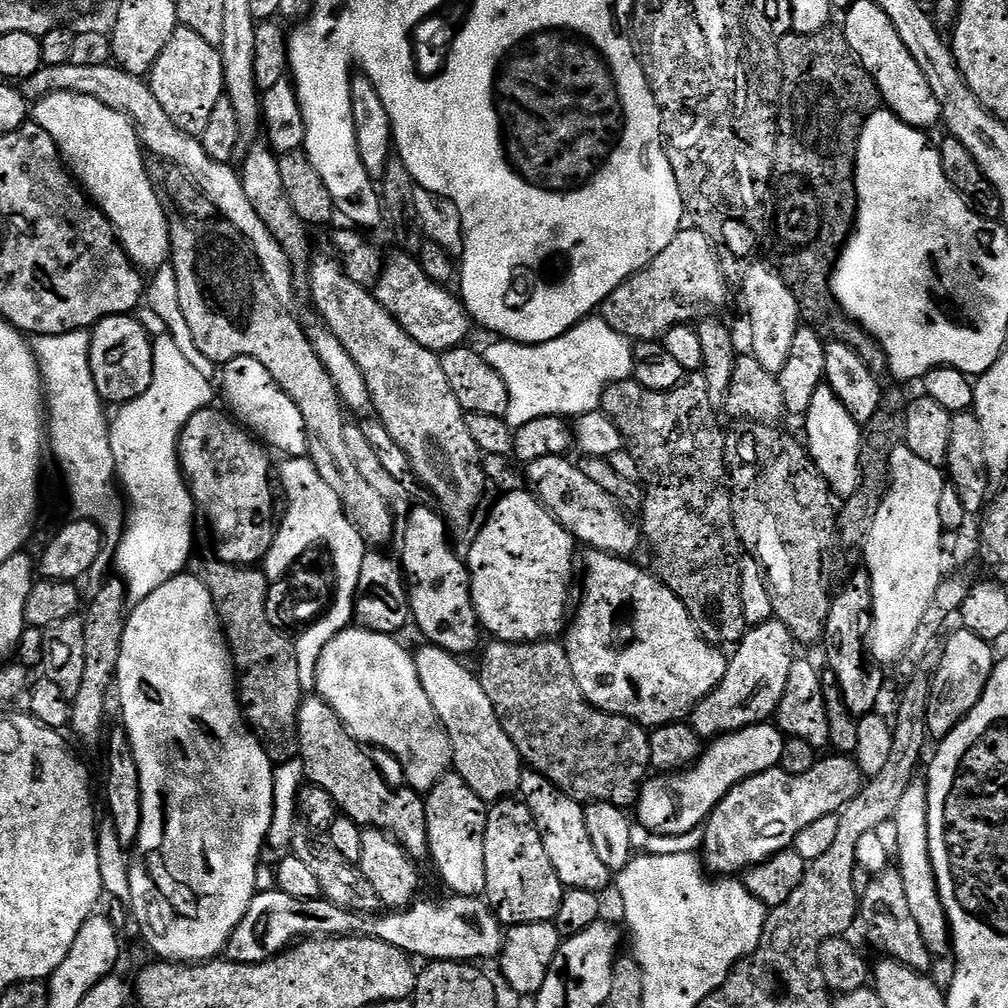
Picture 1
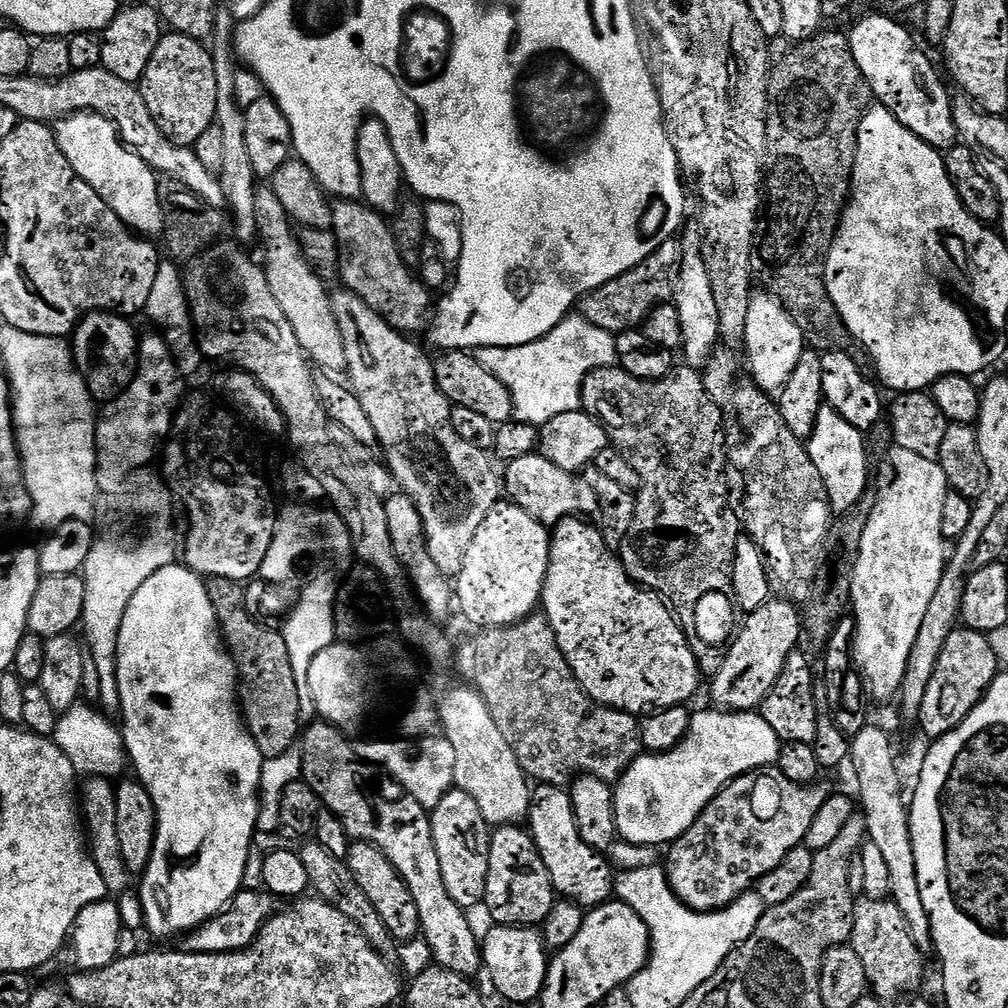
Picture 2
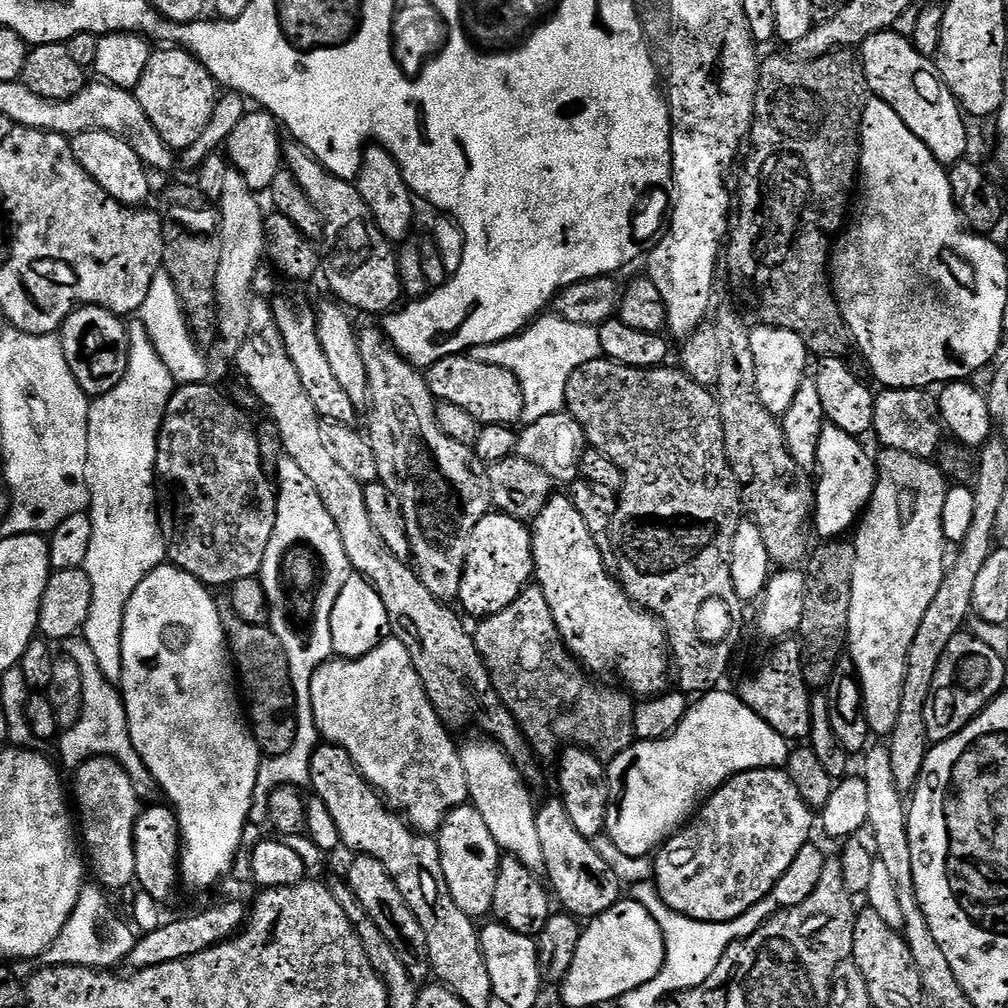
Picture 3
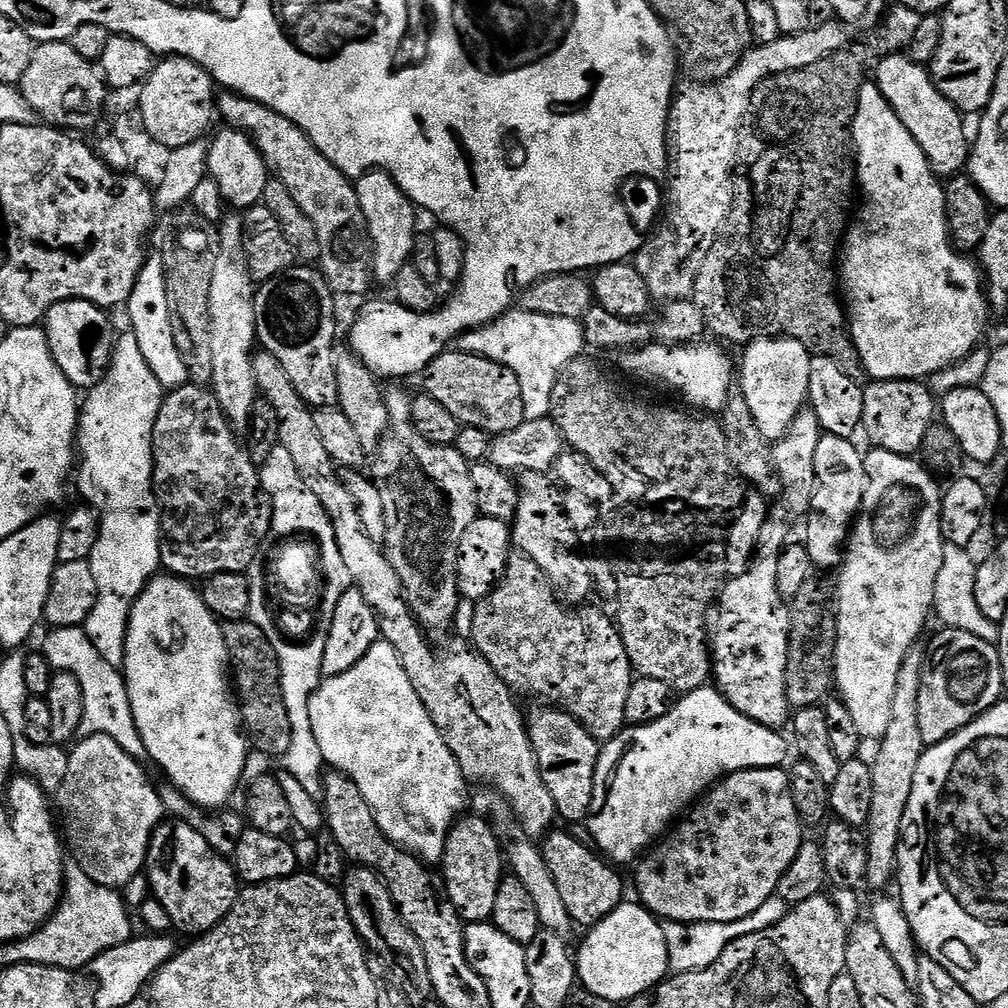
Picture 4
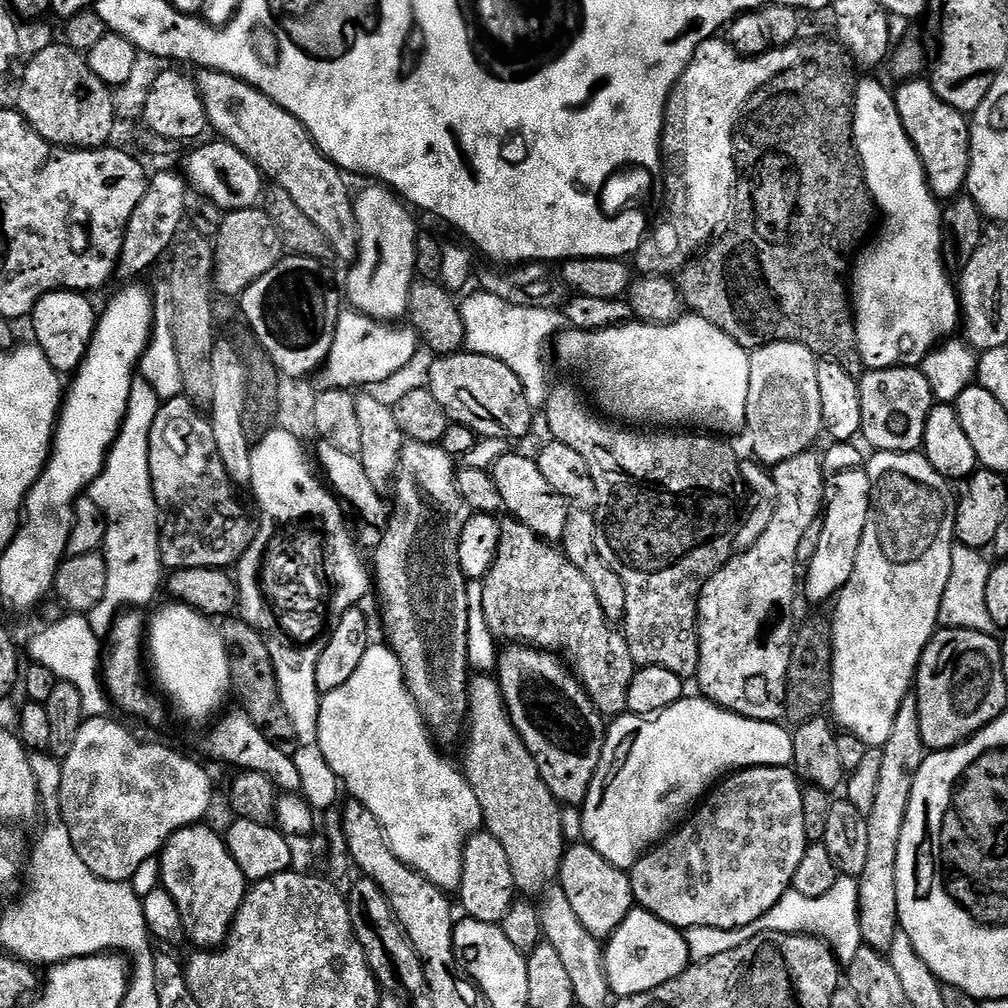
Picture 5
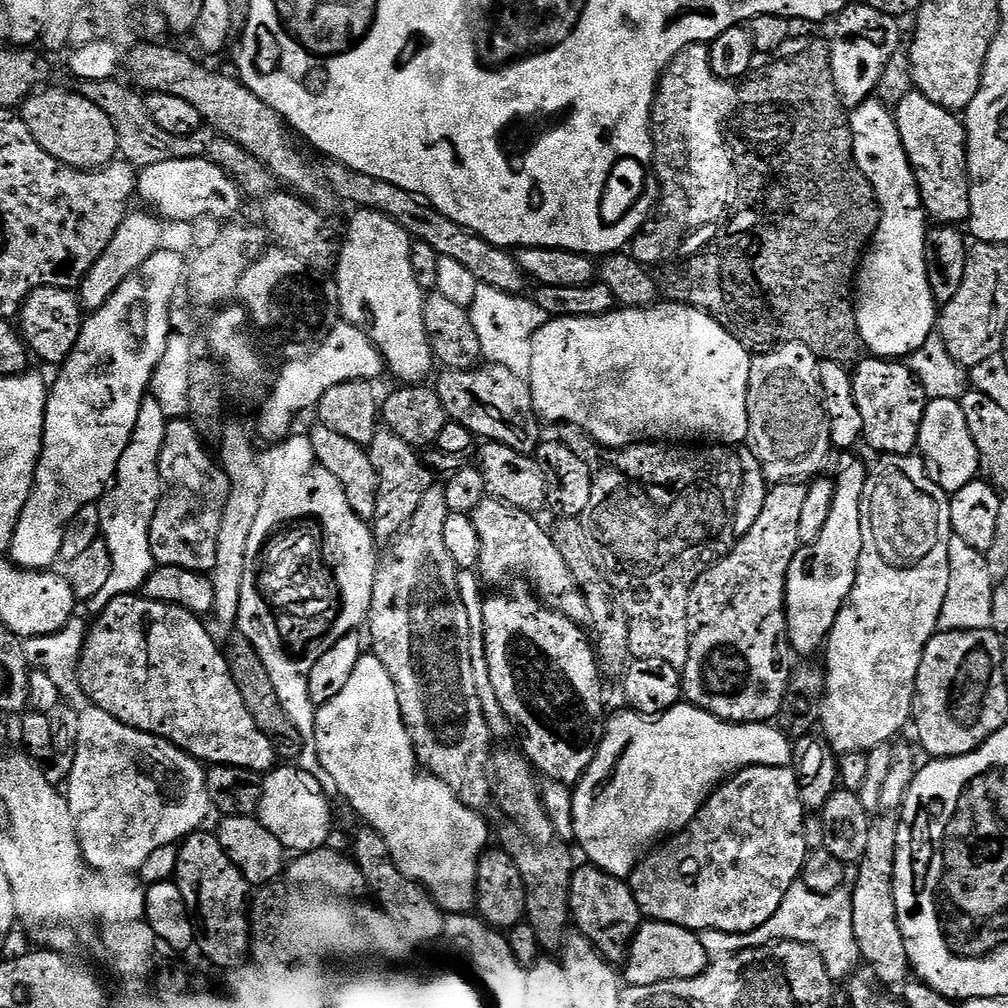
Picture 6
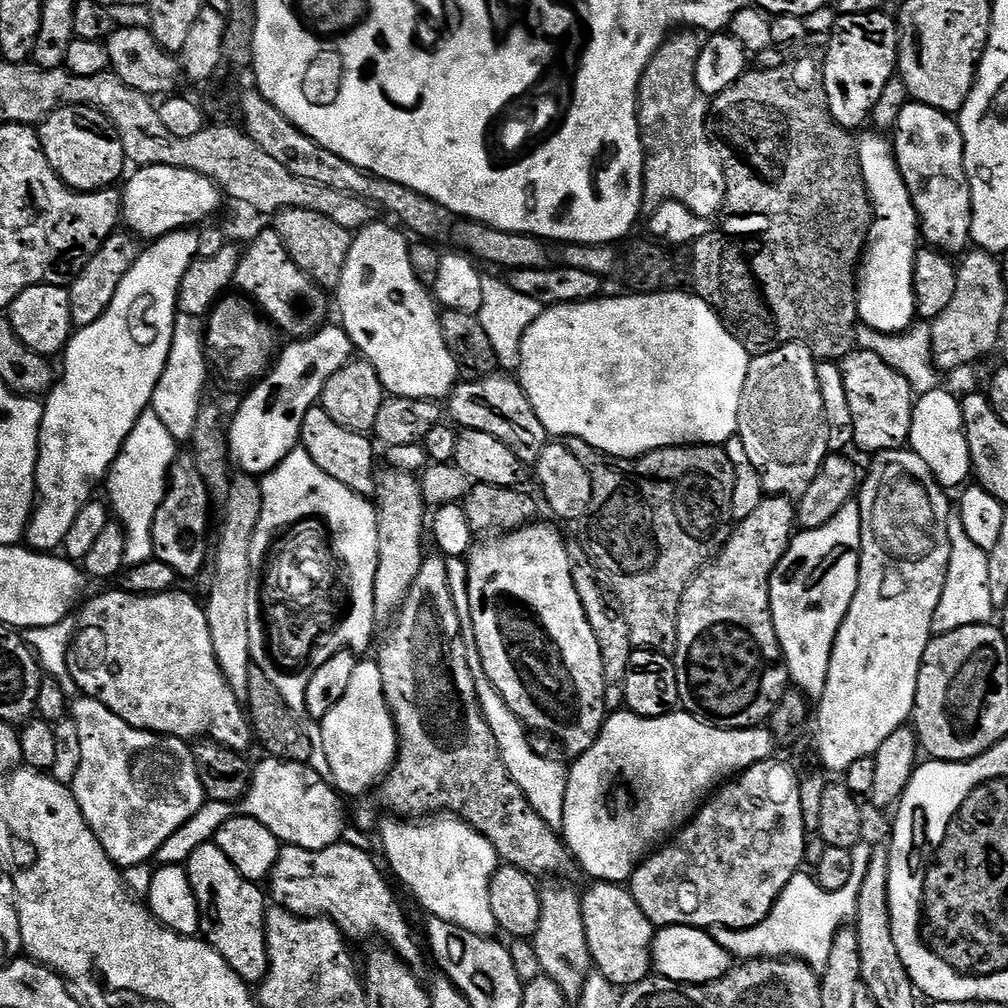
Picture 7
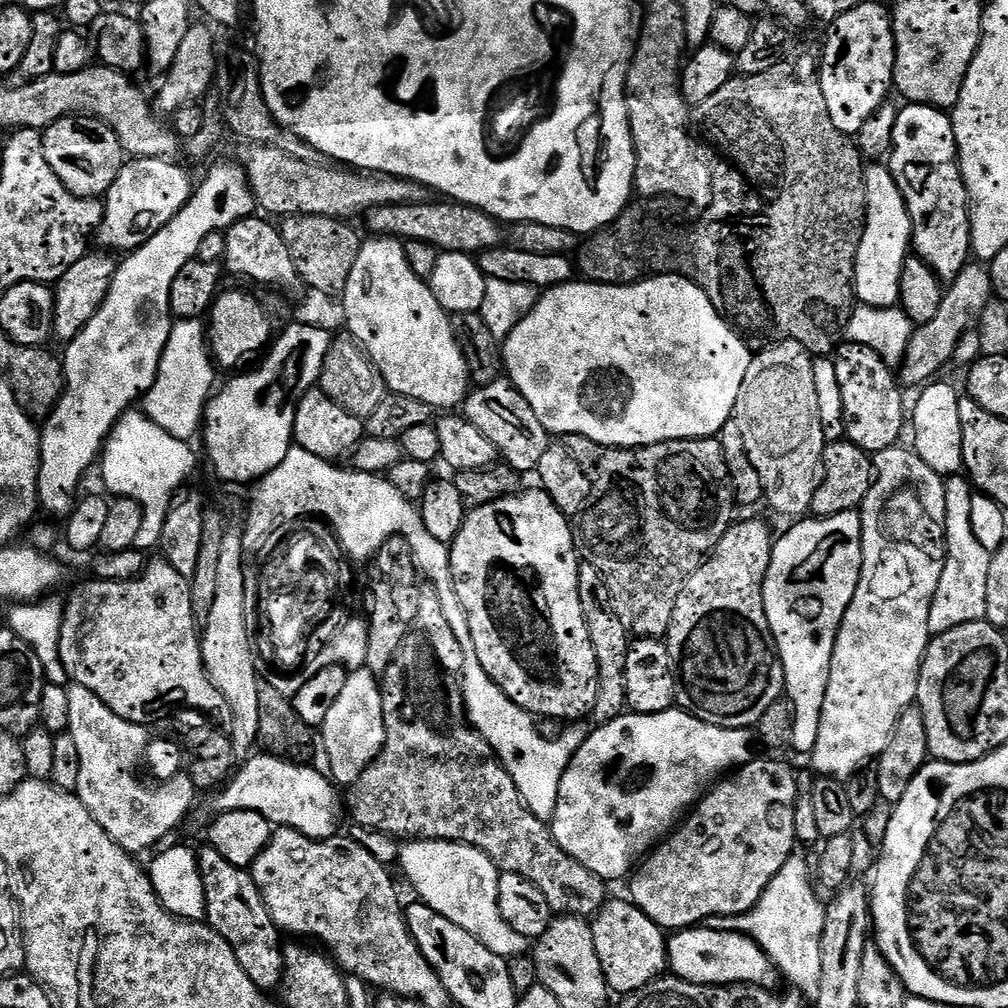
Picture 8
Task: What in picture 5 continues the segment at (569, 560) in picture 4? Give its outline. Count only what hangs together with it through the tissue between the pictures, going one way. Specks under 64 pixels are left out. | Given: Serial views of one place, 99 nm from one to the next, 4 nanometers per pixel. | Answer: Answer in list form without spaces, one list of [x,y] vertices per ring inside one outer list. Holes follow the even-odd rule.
[[[509,454],[490,469],[493,481],[497,484],[501,495],[503,511],[519,524],[525,524],[529,530],[548,542],[560,542],[564,538],[564,522],[569,509],[566,502],[546,482],[542,470],[538,470],[535,459],[528,456]],[[508,511],[508,512],[506,512]]]

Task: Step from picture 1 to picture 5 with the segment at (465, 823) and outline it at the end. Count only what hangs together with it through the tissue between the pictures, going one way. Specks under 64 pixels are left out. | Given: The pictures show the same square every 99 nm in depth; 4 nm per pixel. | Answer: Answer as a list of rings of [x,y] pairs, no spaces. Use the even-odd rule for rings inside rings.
[[[481,830],[468,837],[464,847],[464,877],[458,889],[460,904],[464,907],[463,915],[469,920],[499,924],[500,919],[510,910],[518,893],[514,874],[510,874],[510,861],[506,858],[506,850],[502,850],[502,842],[494,838],[486,830]]]

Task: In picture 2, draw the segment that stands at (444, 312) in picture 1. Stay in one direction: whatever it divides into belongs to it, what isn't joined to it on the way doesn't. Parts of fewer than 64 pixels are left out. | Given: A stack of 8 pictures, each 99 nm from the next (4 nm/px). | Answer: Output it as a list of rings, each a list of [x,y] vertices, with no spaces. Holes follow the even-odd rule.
[[[337,199],[332,206],[332,227],[330,229],[340,243],[339,279],[344,279],[343,287],[347,291],[358,294],[370,310],[377,312],[390,326],[405,334],[423,333],[429,327],[430,317],[434,312],[433,293],[414,275],[413,269],[402,258],[398,250],[398,242],[392,233],[392,225],[381,213],[375,212],[360,200]]]

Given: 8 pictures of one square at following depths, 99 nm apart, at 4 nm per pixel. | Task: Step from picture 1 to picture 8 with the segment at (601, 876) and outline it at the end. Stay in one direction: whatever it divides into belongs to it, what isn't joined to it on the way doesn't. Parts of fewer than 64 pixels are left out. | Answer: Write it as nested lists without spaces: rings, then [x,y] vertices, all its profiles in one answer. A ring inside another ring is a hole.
[[[609,899],[596,913],[591,926],[604,982],[613,993],[621,992],[621,997],[627,998],[634,992],[641,992],[647,984],[661,979],[669,971],[665,929],[654,923],[631,899]]]

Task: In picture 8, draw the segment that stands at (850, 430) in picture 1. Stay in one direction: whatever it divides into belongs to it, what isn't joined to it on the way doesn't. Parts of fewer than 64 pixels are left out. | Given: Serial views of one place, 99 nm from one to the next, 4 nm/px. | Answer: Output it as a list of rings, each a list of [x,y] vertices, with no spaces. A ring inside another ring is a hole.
[[[859,511],[837,516],[804,518],[772,546],[772,561],[764,579],[764,609],[772,631],[772,641],[780,655],[784,671],[786,699],[794,706],[794,738],[791,751],[811,754],[818,742],[818,726],[822,722],[822,702],[826,702],[826,686],[830,678],[830,662],[838,638],[838,630],[862,570],[862,522]]]

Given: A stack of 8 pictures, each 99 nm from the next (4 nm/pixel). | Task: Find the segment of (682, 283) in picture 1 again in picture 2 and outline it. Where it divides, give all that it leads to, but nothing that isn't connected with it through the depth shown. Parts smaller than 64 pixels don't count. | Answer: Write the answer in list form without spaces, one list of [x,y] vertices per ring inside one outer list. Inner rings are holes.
[[[676,238],[668,240],[637,268],[626,270],[626,274],[618,274],[618,278],[606,282],[606,286],[598,286],[598,290],[586,293],[578,305],[579,316],[586,318],[590,326],[598,326],[613,334],[639,329],[656,307],[673,299],[674,281],[677,279],[681,263],[681,241]]]

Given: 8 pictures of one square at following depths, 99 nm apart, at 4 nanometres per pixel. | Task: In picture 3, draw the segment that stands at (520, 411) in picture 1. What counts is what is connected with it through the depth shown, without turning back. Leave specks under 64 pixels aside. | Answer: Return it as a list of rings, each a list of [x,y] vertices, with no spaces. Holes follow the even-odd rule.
[[[544,314],[516,336],[473,348],[470,355],[483,364],[502,366],[518,378],[524,395],[523,423],[533,424],[538,418],[546,418],[546,414],[565,411],[566,382],[570,382],[570,374],[578,366],[586,366],[586,362],[601,359],[600,329],[578,326],[555,314]]]

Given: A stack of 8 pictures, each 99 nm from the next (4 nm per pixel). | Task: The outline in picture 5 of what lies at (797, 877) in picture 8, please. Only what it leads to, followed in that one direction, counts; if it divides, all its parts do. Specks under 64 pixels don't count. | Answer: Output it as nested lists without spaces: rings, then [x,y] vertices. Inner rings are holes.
[[[840,876],[830,891],[822,894],[822,898],[805,898],[803,894],[788,891],[782,894],[780,901],[758,922],[750,922],[750,926],[741,928],[690,928],[687,929],[688,954],[693,961],[709,960],[718,954],[726,954],[726,950],[734,950],[734,946],[742,946],[750,942],[758,934],[767,932],[799,932],[819,936],[831,946],[837,960],[846,966],[858,958],[858,950],[864,944],[860,929],[860,911],[858,910],[858,880],[854,876]]]

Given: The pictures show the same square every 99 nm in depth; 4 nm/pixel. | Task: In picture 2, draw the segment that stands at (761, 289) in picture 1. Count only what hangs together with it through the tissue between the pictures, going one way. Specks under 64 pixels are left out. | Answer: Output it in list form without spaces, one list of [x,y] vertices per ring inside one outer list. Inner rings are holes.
[[[767,291],[755,293],[750,302],[750,314],[746,317],[746,338],[742,345],[748,351],[748,364],[752,367],[751,379],[763,392],[779,393],[790,381],[798,360],[806,349],[804,332],[783,304]]]

